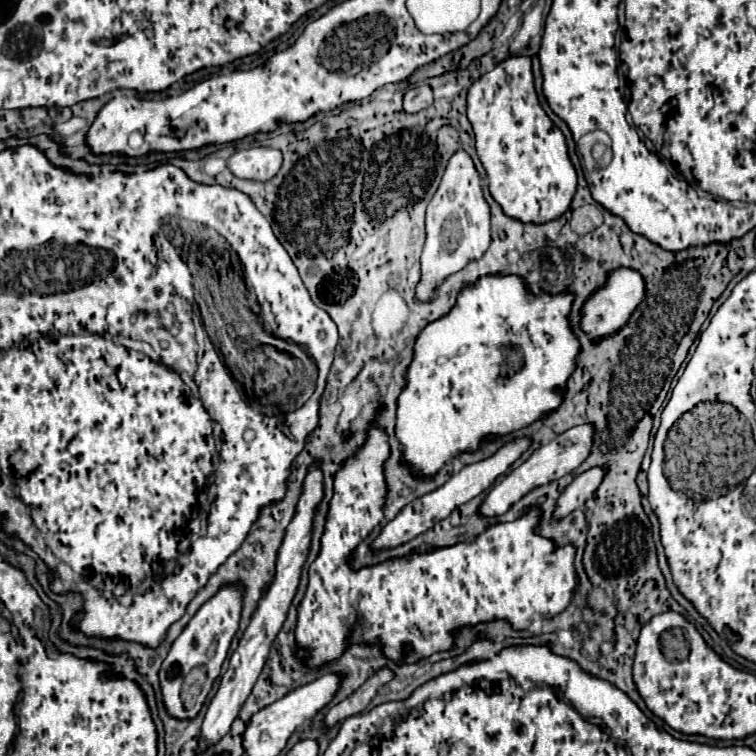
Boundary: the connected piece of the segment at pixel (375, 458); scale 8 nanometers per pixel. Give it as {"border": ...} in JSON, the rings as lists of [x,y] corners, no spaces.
{"border":[[[371,429],[367,445],[353,459],[349,459],[343,465],[343,469],[335,475],[335,493],[331,499],[325,533],[321,537],[321,553],[309,567],[309,587],[305,599],[299,605],[299,617],[295,629],[295,639],[299,641],[299,657],[303,657],[307,665],[323,665],[323,661],[339,657],[343,653],[343,641],[347,641],[347,633],[351,633],[351,625],[355,621],[363,621],[363,641],[383,643],[385,655],[389,659],[399,661],[401,645],[411,643],[413,651],[407,657],[407,661],[417,661],[421,657],[429,657],[435,651],[451,649],[453,639],[449,633],[459,625],[509,619],[515,629],[527,629],[531,611],[541,613],[545,617],[553,617],[569,605],[573,595],[571,589],[575,587],[575,569],[573,569],[575,549],[567,545],[555,551],[549,539],[529,533],[531,529],[525,525],[537,523],[539,509],[515,519],[513,523],[499,523],[489,527],[473,543],[461,543],[427,555],[411,555],[407,559],[387,561],[375,567],[361,569],[357,573],[351,571],[347,565],[349,553],[357,547],[357,543],[361,543],[369,535],[369,531],[383,517],[383,497],[387,493],[383,463],[387,457],[389,457],[387,437],[379,429]]]}

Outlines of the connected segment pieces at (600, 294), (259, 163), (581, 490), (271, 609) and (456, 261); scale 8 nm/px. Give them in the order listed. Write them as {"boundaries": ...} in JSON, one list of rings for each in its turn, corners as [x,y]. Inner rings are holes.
{"boundaries":[[[[617,269],[609,275],[605,287],[597,291],[585,305],[583,305],[583,321],[581,329],[589,337],[605,337],[607,333],[615,333],[615,329],[623,327],[623,321],[633,313],[635,305],[643,301],[643,279],[633,269]]],[[[271,147],[241,149],[241,151],[235,151],[227,161],[235,177],[253,179],[253,181],[269,181],[271,177],[275,177],[281,163],[283,163],[281,151]]],[[[595,467],[589,469],[587,473],[581,473],[575,477],[575,481],[561,493],[561,497],[555,503],[555,511],[553,511],[553,521],[561,521],[563,517],[567,517],[571,511],[581,509],[585,505],[585,501],[591,497],[591,493],[599,487],[601,479],[603,479],[603,469]]],[[[315,461],[309,465],[309,471],[307,471],[307,477],[303,481],[303,487],[301,487],[301,495],[299,495],[299,501],[297,501],[297,509],[295,509],[295,515],[285,531],[285,537],[283,537],[283,543],[279,547],[279,553],[277,553],[277,565],[275,565],[275,575],[273,575],[273,581],[263,589],[263,595],[259,599],[259,605],[251,617],[251,623],[249,627],[245,629],[243,637],[239,639],[239,647],[237,651],[231,655],[231,661],[229,661],[229,669],[225,671],[225,675],[221,677],[221,687],[219,691],[215,693],[215,697],[211,699],[211,705],[205,713],[205,721],[203,721],[203,727],[201,727],[201,737],[203,741],[199,741],[199,749],[207,749],[209,745],[217,743],[231,727],[233,719],[237,717],[243,701],[249,697],[265,661],[267,661],[267,655],[269,655],[269,649],[277,637],[277,633],[281,631],[281,625],[285,623],[287,619],[287,611],[289,611],[289,605],[297,593],[297,585],[301,581],[301,571],[303,571],[303,565],[305,565],[305,559],[307,559],[307,553],[309,553],[309,547],[311,547],[311,535],[313,535],[313,519],[315,519],[315,511],[317,511],[317,505],[323,501],[323,471],[321,471],[321,463]]],[[[459,149],[449,159],[445,175],[427,207],[427,241],[421,255],[421,281],[417,285],[417,297],[427,301],[433,289],[451,273],[463,269],[467,261],[479,259],[489,247],[489,203],[483,195],[481,175],[475,169],[467,151]]]]}

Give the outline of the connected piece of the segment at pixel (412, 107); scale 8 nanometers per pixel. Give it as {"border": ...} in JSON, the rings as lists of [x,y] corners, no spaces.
{"border":[[[417,85],[407,89],[403,99],[403,109],[407,113],[417,113],[433,103],[433,89],[429,85]]]}

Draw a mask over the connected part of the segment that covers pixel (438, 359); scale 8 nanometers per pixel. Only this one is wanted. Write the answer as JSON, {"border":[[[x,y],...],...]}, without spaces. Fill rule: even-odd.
{"border":[[[483,275],[457,293],[457,301],[447,315],[427,323],[419,331],[413,345],[413,361],[405,375],[407,385],[397,399],[395,415],[395,439],[401,449],[401,461],[413,477],[435,477],[453,457],[479,451],[487,435],[505,437],[559,409],[563,389],[577,367],[581,351],[581,343],[569,323],[573,301],[575,293],[567,289],[555,295],[549,289],[533,291],[521,275]],[[503,341],[515,341],[523,349],[527,365],[507,385],[495,385],[495,377],[499,377],[499,345]]]}

